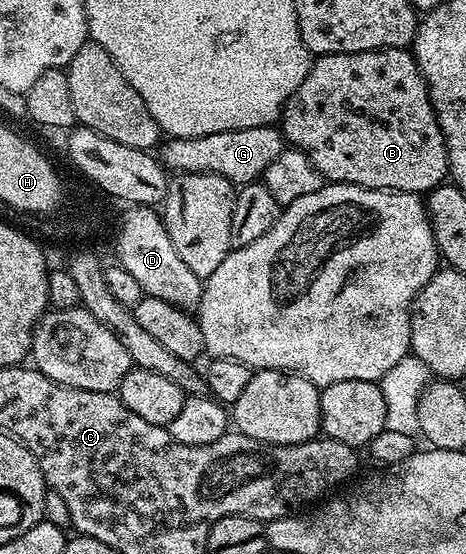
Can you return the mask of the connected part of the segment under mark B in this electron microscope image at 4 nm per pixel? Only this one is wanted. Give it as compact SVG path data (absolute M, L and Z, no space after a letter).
M388 47L382 51L364 51L363 53L339 53L338 55L319 55L312 60L307 77L303 77L303 85L285 103L279 120L279 130L290 148L301 151L315 165L322 180L331 183L350 183L367 189L380 191L411 191L428 193L446 182L449 174L449 158L445 148L445 138L439 129L439 121L433 112L429 100L429 90L425 87L425 78L413 59L412 50L404 47Z

